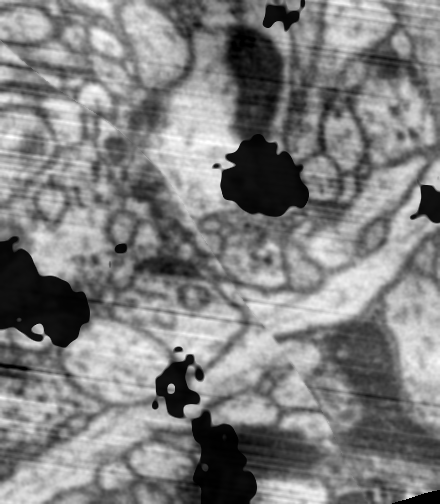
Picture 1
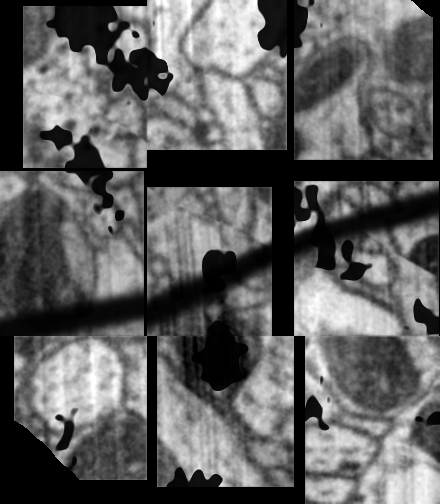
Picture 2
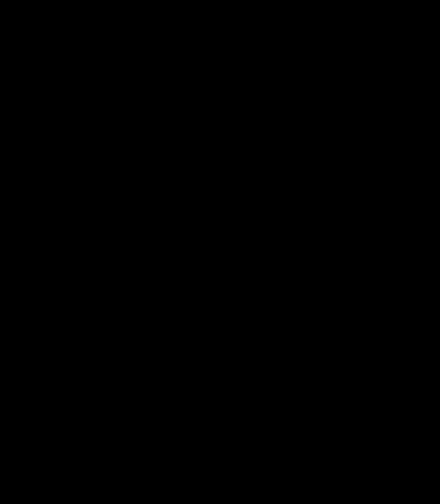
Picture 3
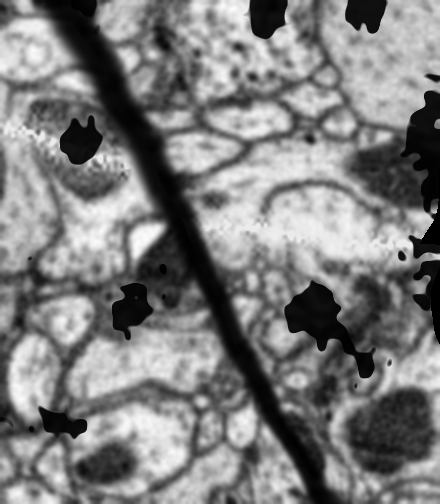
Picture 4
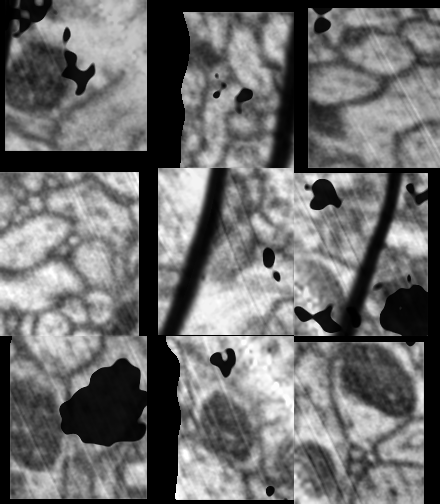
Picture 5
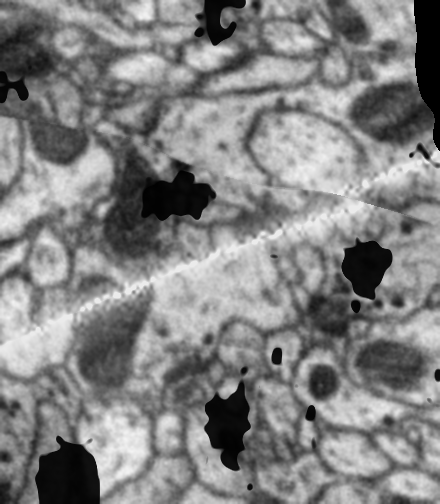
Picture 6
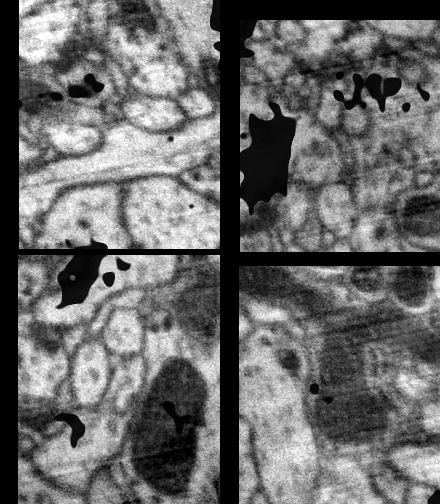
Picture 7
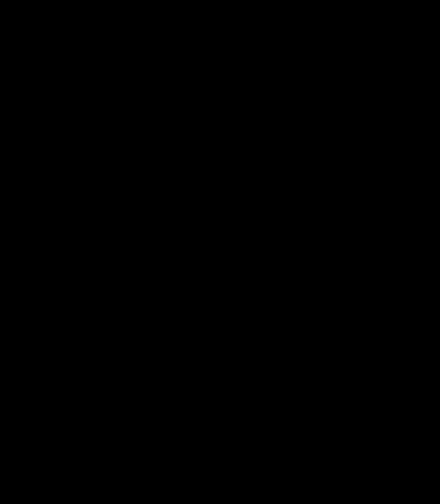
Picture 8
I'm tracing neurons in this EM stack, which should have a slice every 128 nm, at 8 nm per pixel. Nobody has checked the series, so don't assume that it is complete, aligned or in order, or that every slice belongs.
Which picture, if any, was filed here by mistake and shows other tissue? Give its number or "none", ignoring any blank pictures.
none

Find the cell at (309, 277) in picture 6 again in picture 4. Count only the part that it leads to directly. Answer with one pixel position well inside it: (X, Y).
(286, 337)

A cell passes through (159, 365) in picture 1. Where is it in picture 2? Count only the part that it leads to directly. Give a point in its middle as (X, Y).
(247, 17)

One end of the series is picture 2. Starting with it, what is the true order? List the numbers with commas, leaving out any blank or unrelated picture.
2, 5, 4, 6, 7, 1

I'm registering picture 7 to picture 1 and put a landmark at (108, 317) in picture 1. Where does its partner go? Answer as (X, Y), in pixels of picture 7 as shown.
(379, 35)

